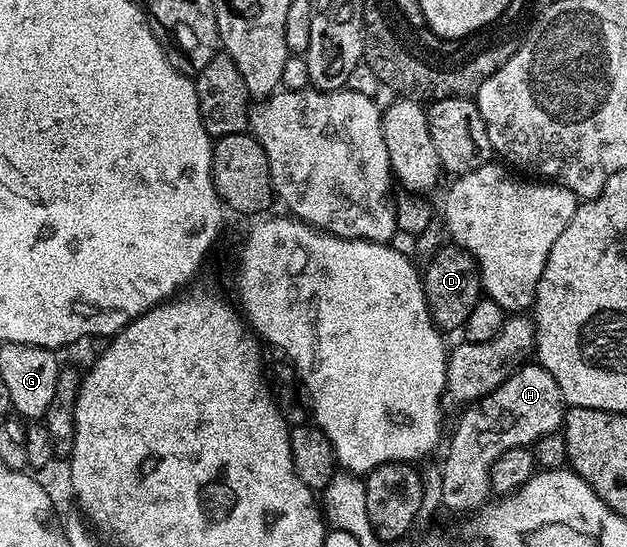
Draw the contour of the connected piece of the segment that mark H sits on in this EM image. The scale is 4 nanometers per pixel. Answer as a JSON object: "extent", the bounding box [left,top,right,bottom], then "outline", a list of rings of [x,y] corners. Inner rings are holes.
{"extent":[440,363,564,511],"outline":[[[537,363],[525,365],[515,368],[514,372],[485,398],[481,407],[467,408],[470,410],[459,419],[458,426],[450,437],[450,450],[446,453],[446,462],[442,461],[440,465],[443,473],[443,506],[447,510],[450,508],[477,511],[483,508],[492,497],[490,472],[496,461],[500,459],[500,455],[504,455],[504,451],[533,446],[534,442],[544,435],[559,432],[563,428],[564,402],[556,379],[548,375],[543,365]]]}

